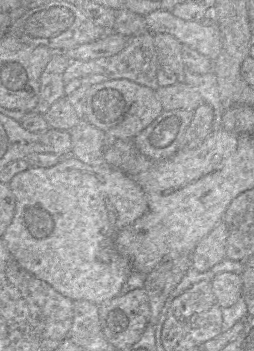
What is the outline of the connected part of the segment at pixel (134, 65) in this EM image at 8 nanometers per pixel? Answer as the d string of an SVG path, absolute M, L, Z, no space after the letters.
M145 32L128 38L123 50L113 56L90 61L72 60L63 74L63 80L64 84L67 84L75 78L80 79L91 74L101 74L107 76L108 79L128 79L155 91L159 87L157 83L158 69L159 63L153 42L153 33Z

